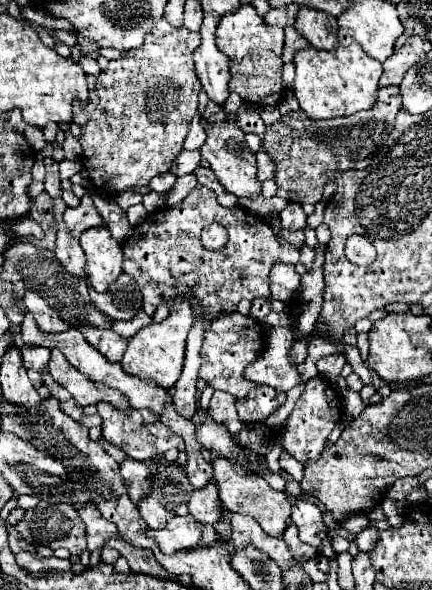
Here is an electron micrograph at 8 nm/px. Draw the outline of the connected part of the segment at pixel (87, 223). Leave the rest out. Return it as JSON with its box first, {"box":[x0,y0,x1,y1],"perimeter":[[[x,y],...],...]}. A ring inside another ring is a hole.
{"box":[64,193,102,237],"perimeter":[[[86,193],[82,197],[80,205],[76,209],[68,209],[64,213],[64,219],[66,219],[66,223],[68,223],[74,237],[80,237],[86,229],[90,229],[94,225],[98,225],[98,227],[102,225],[102,217],[98,215],[98,211],[96,211],[96,207],[92,203],[91,193]]]}

